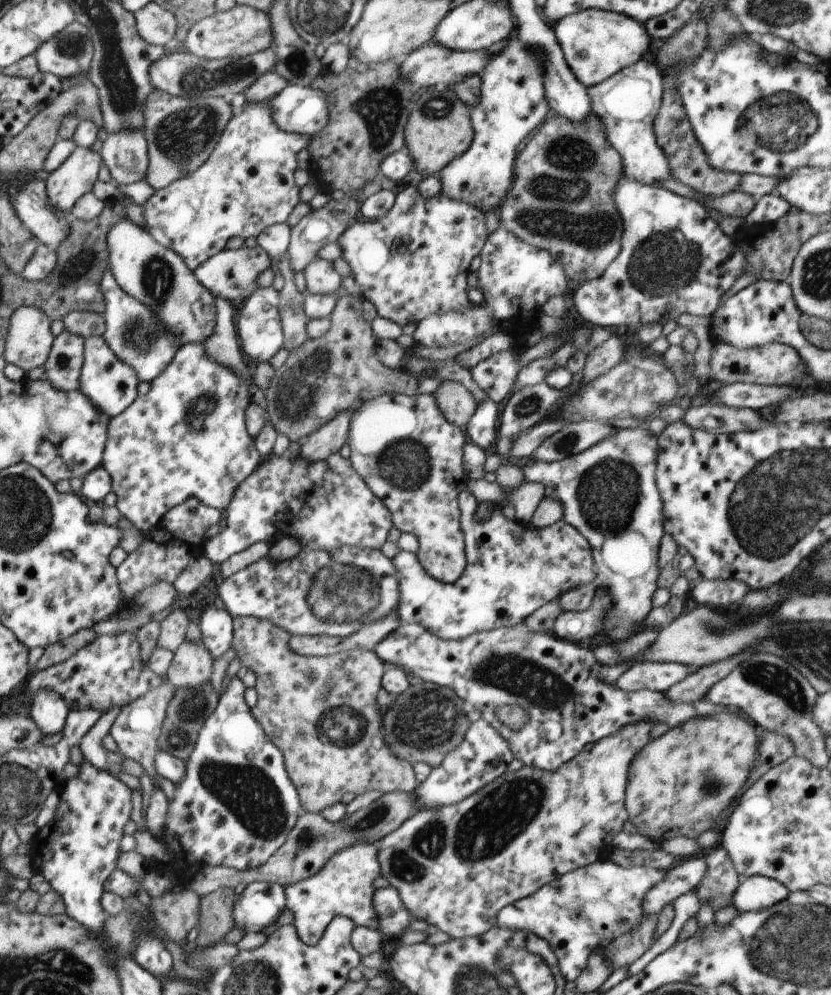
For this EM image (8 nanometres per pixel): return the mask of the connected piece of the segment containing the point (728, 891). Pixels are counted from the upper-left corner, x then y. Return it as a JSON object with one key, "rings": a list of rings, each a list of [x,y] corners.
{"rings":[[[720,845],[706,856],[706,864],[708,864],[708,872],[694,886],[692,892],[702,906],[709,903],[712,910],[718,912],[724,906],[733,903],[732,896],[742,878],[736,872],[730,854]]]}

